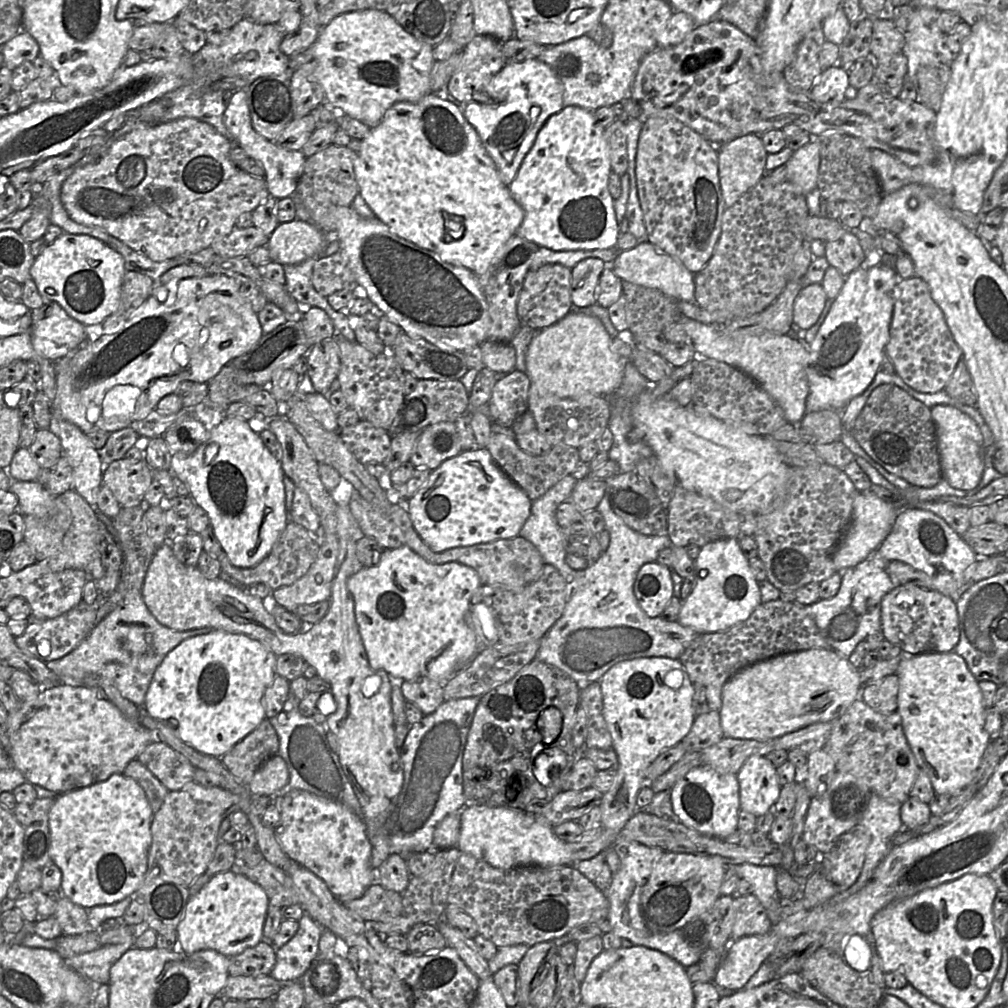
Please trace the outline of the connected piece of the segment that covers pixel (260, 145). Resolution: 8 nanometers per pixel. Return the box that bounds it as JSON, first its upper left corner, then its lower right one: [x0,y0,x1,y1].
[223,90,306,200]

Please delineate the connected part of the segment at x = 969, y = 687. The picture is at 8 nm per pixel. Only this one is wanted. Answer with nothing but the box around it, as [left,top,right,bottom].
[895,651,991,796]

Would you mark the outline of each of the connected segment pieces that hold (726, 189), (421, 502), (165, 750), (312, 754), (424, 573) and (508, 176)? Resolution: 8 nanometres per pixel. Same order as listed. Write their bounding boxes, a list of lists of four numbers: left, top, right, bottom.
[[715,134,766,207],[408,447,532,553],[136,741,195,791],[269,692,364,820],[347,546,482,683],[463,58,564,186]]

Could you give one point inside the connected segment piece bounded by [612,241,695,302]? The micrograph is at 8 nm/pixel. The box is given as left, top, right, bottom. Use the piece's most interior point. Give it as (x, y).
(646, 265)

